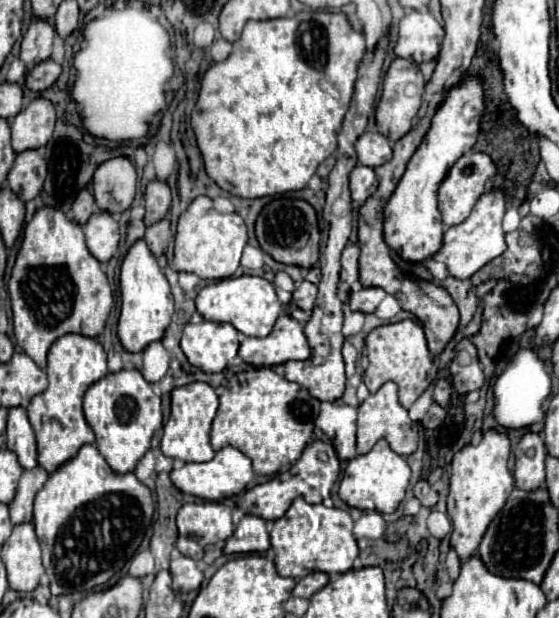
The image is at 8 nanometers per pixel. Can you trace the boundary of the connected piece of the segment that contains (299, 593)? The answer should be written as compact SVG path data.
M320 571L308 573L306 577L298 579L292 595L294 595L294 597L306 597L306 599L308 599L308 597L312 597L316 591L320 591L326 583L328 583L328 575L326 575L326 573L320 573Z

